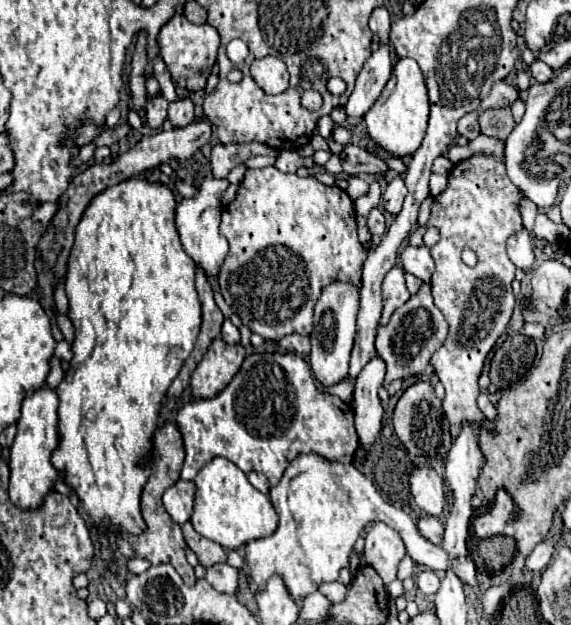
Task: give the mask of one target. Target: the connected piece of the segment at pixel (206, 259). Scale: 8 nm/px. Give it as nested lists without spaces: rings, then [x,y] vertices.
[[[204,177],[198,185],[198,191],[190,199],[182,199],[176,207],[176,227],[184,245],[184,251],[194,259],[194,263],[200,263],[204,267],[206,275],[216,275],[220,271],[220,263],[224,261],[224,255],[228,253],[228,241],[220,237],[220,213],[222,213],[222,195],[230,183],[226,179],[216,177]]]

